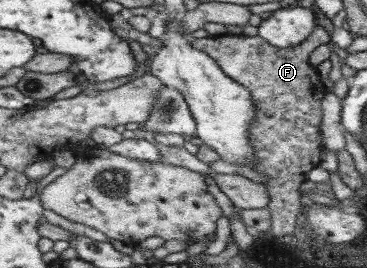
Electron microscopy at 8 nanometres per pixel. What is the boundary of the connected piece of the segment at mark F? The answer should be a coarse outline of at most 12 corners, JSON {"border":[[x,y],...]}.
{"border":[[259,34],[195,40],[254,94],[270,235],[297,230],[329,93],[310,58]]}

